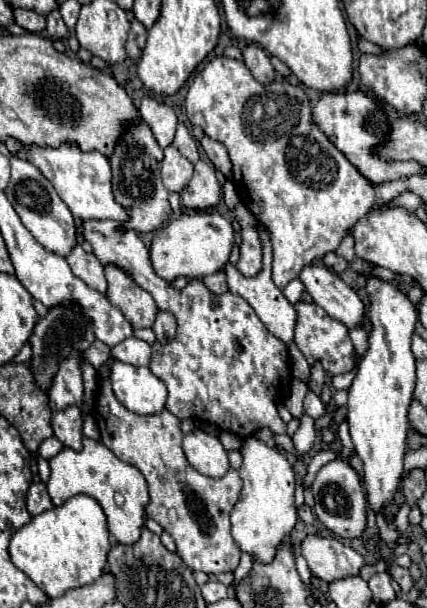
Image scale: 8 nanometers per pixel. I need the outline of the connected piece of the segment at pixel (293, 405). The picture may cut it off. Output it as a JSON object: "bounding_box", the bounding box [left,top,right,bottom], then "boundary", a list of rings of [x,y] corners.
{"bounding_box":[284,380,308,418],"boundary":[[[294,380],[292,386],[290,386],[290,392],[288,392],[286,400],[284,400],[286,408],[288,408],[290,414],[296,416],[296,418],[300,418],[300,416],[304,414],[304,410],[302,410],[302,400],[304,400],[304,394],[306,394],[306,392],[308,392],[308,384],[302,382],[302,380]]]}

